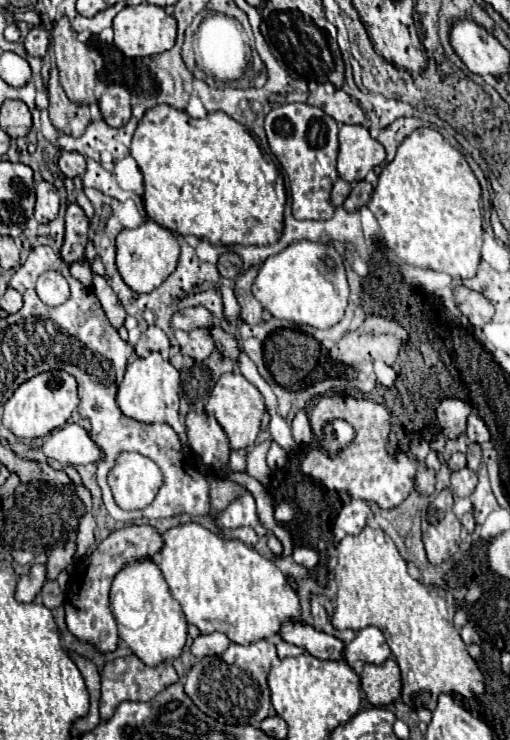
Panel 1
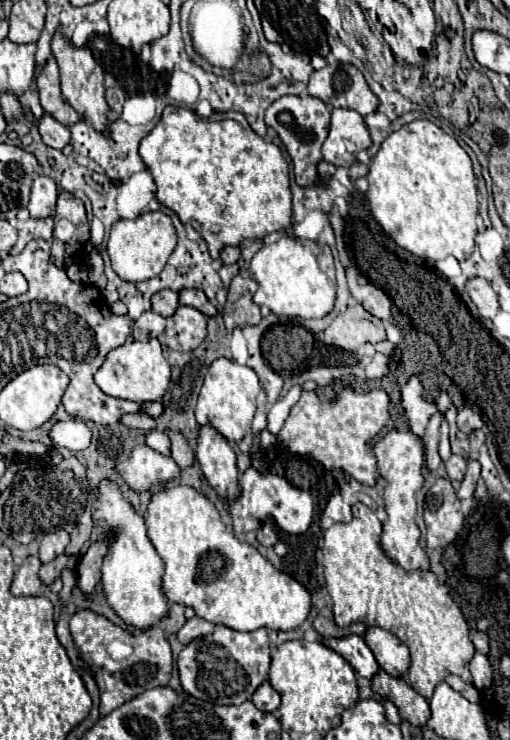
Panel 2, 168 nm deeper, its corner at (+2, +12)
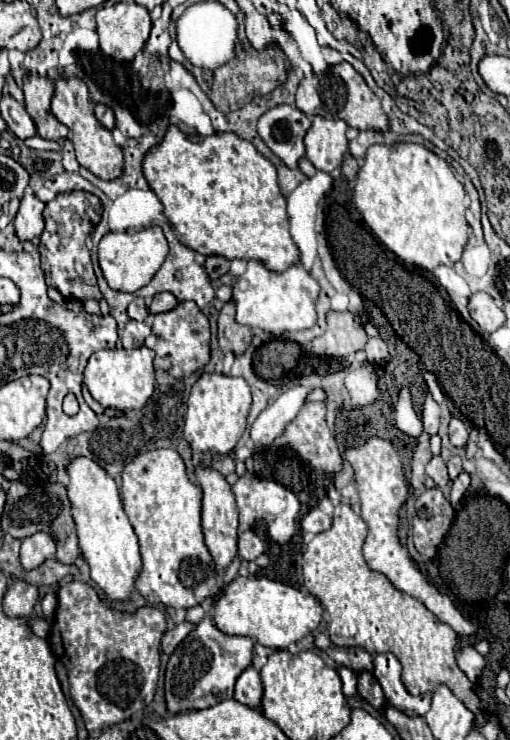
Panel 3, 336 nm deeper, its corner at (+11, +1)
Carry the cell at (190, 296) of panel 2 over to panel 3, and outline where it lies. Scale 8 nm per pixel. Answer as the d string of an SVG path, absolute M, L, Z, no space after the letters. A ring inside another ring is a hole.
M157 293L155 297L153 297L153 301L149 303L149 313L165 313L165 311L171 311L173 307L177 307L177 299L173 297L173 295L169 295L169 293Z

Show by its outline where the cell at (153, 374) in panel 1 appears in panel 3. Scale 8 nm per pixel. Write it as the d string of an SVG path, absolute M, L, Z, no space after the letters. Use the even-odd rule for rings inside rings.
M123 347L95 351L89 357L89 363L85 367L83 383L87 385L93 399L101 403L103 407L113 407L119 411L141 409L153 395L153 387L155 387L153 351L149 347L139 347L139 349L129 349L129 351Z

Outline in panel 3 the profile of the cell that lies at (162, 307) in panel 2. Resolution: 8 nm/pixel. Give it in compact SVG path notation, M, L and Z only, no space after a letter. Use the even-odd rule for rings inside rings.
M135 297L135 299L129 303L129 307L127 307L127 315L129 315L129 319L135 319L135 321L145 321L145 317L149 315L145 299Z

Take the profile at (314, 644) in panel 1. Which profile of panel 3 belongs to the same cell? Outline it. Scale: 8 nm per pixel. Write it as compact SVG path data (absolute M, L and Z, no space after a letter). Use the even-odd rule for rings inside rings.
M363 671L363 673L359 673L359 695L371 705L371 707L375 707L377 711L381 711L383 713L383 709L387 707L385 703L387 703L387 699L385 699L385 695L383 695L383 689L381 689L381 685L377 683L377 679L371 675L371 673L367 673L367 671Z

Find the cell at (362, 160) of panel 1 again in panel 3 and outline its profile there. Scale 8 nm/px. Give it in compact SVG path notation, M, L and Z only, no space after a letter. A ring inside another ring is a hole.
M313 117L313 123L305 135L305 157L315 169L331 173L341 165L349 149L345 131L347 123L341 119Z

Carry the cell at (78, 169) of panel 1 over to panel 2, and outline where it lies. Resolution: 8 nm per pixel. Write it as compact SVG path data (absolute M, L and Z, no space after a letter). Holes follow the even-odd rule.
M44 114L42 120L40 120L40 136L42 136L42 142L50 148L56 148L56 150L62 150L64 146L68 146L72 142L72 136L70 136L70 130L64 126L64 124L58 124L52 116Z

